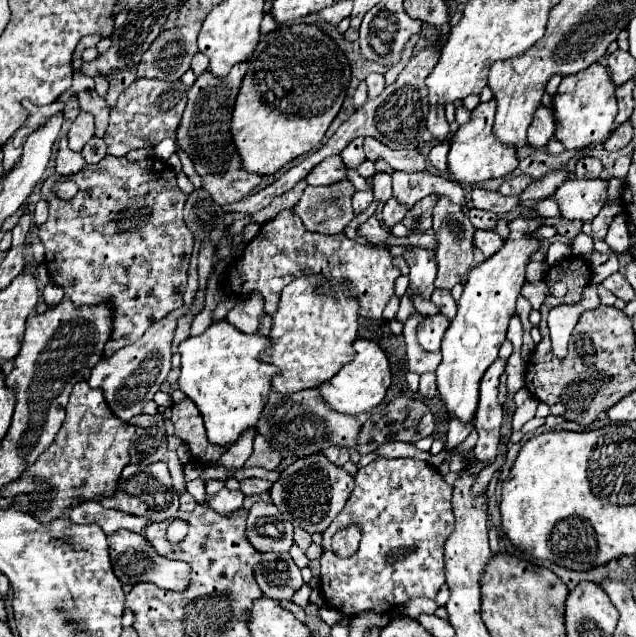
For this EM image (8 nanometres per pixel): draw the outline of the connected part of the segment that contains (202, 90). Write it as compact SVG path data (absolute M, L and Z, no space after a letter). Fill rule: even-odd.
M242 62L236 64L230 70L230 74L224 78L214 76L212 72L200 74L194 86L188 90L188 104L176 132L176 142L194 162L194 170L202 178L202 188L220 206L242 200L244 196L254 192L262 182L262 176L242 170L242 160L230 136L230 110L234 108L234 100L238 96L238 88L244 80L246 70L248 64ZM214 170L222 170L222 172L214 172Z

